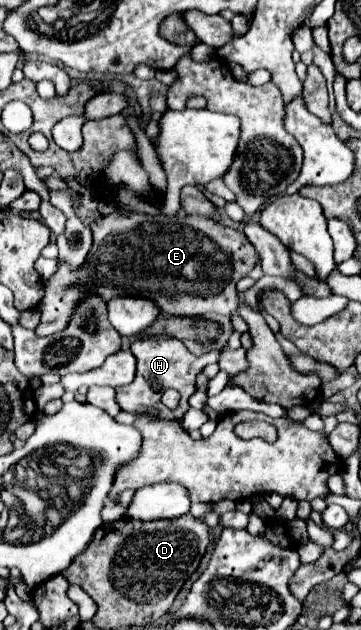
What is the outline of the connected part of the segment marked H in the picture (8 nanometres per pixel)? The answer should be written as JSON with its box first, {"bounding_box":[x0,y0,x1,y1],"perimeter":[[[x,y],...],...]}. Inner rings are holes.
{"bounding_box":[116,338,220,420],"perimeter":[[[146,338],[146,340],[136,340],[132,344],[132,354],[138,360],[138,370],[136,370],[136,378],[122,388],[116,388],[116,402],[124,412],[138,412],[138,414],[156,414],[164,420],[182,420],[184,414],[188,412],[188,398],[194,394],[196,386],[196,374],[200,370],[204,370],[208,364],[218,362],[220,350],[202,354],[202,356],[192,356],[186,346],[176,340],[176,338]],[[162,386],[168,388],[176,388],[180,392],[180,406],[176,410],[168,410],[160,398],[162,398]]]}

